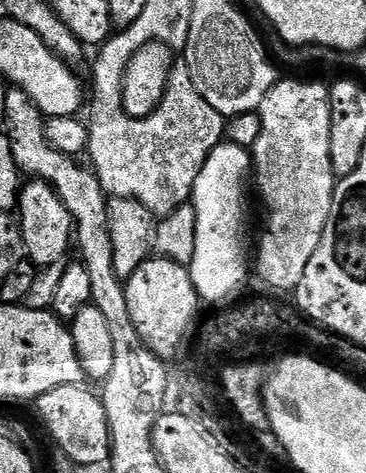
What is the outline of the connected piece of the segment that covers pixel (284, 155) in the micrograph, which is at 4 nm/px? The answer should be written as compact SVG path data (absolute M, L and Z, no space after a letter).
M277 81L264 97L258 111L262 120L262 136L250 151L254 163L254 183L260 189L260 198L268 209L268 223L256 250L256 270L268 286L276 290L295 291L306 272L306 264L322 238L330 208L334 204L337 176L330 164L330 130L332 128L332 99L327 85L320 82Z

